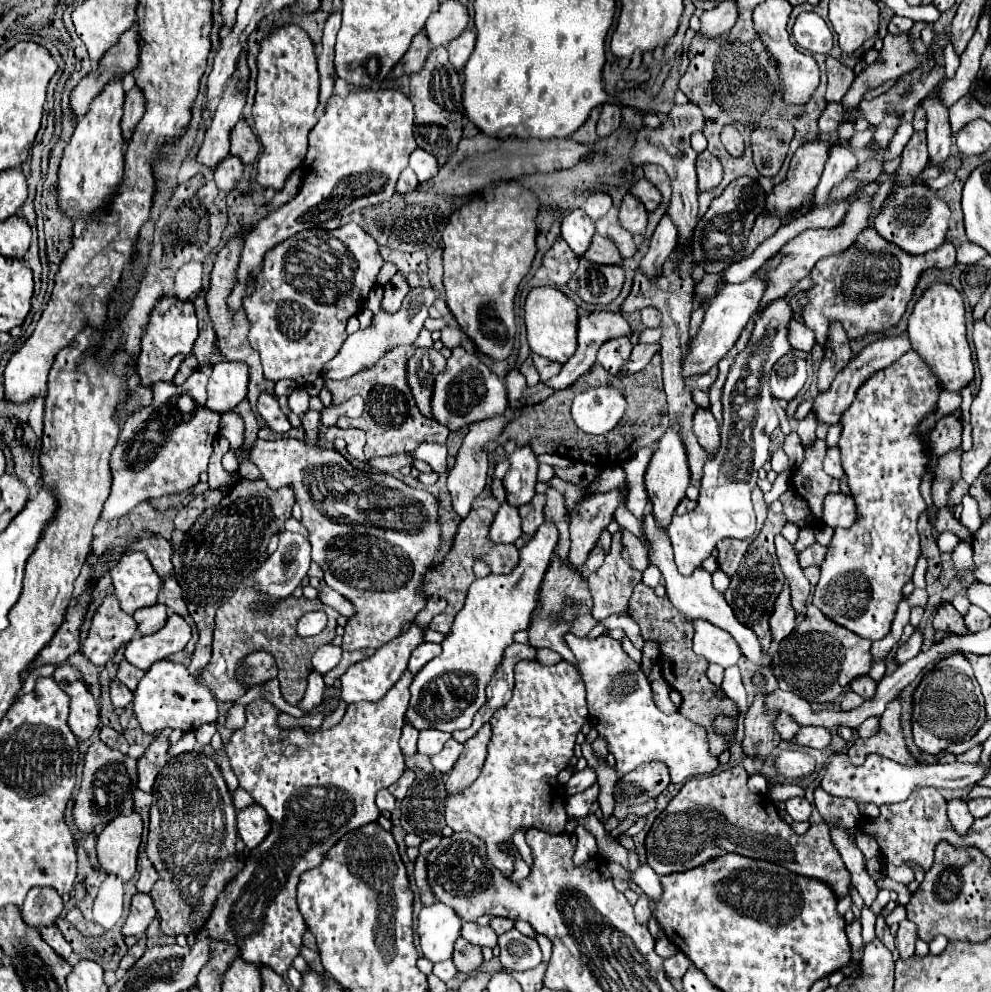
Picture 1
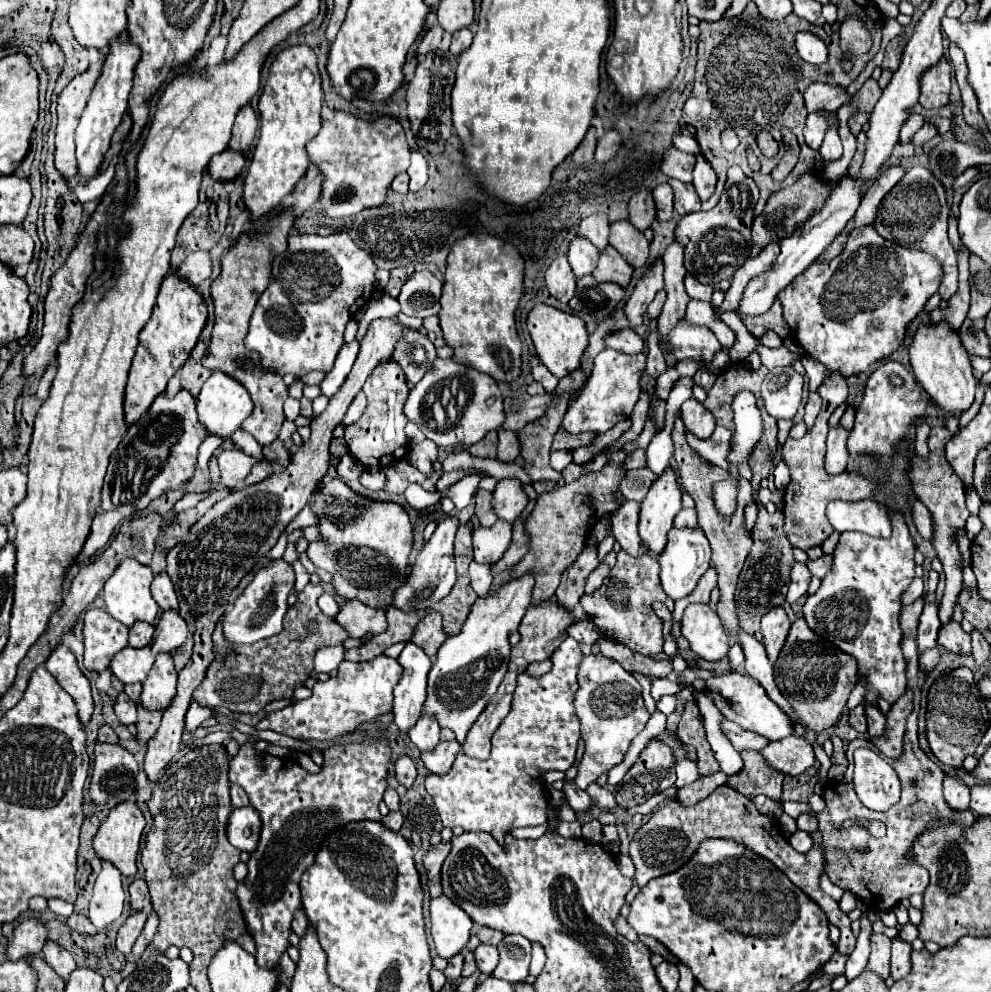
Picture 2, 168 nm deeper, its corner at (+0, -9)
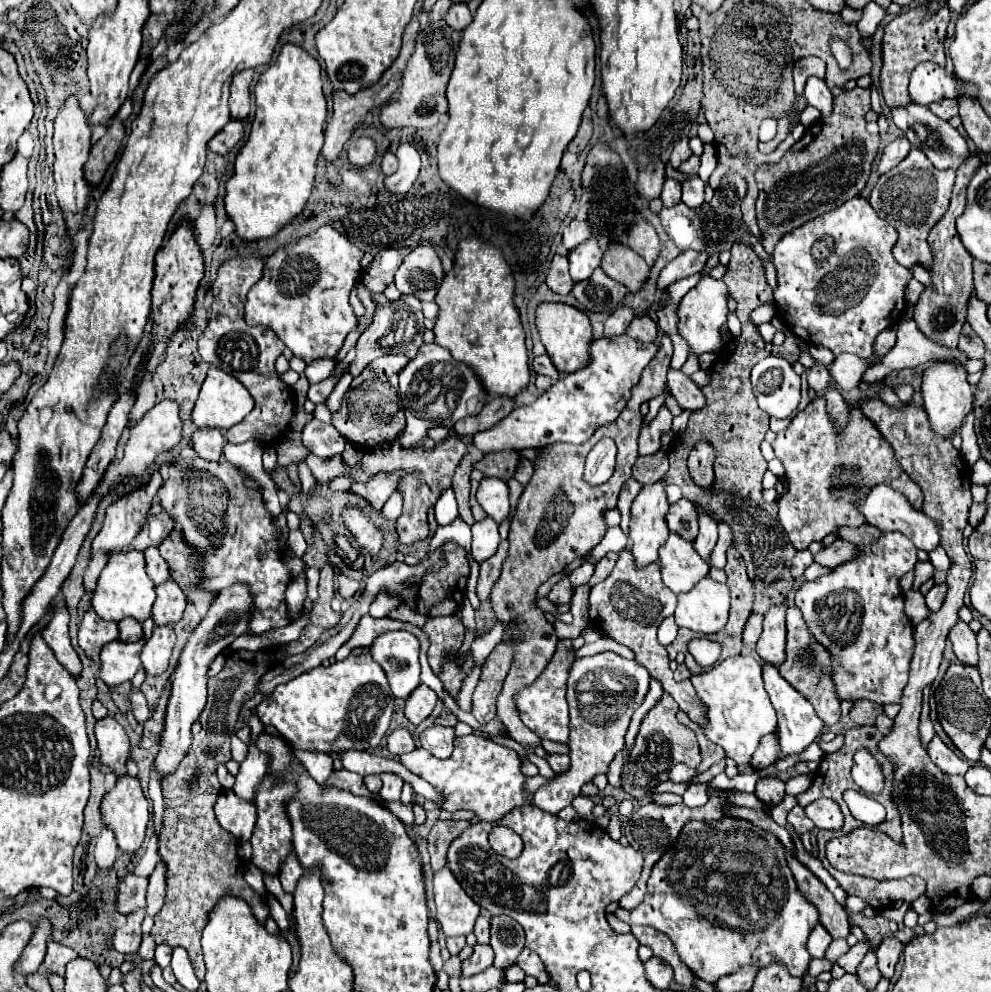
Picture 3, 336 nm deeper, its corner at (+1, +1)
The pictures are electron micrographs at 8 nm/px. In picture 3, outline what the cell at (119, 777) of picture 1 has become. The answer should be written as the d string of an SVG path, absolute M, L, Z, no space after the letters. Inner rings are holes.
M105 716L97 720L95 724L95 736L97 736L97 748L101 752L101 762L117 772L117 776L125 774L125 762L131 756L131 744L123 730L123 726L113 720L111 716Z

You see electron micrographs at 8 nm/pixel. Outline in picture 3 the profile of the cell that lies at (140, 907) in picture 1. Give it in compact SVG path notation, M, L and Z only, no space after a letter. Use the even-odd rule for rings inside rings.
M137 910L119 924L119 928L113 934L113 948L121 954L133 954L141 946L141 922L145 918L145 910Z

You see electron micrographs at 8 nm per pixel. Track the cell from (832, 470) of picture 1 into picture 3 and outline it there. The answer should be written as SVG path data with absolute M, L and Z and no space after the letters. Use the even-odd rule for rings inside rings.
M827 388L823 392L823 398L827 400L827 406L829 406L829 416L835 420L837 428L841 430L847 422L847 414L849 414L849 408L845 404L845 400L841 398L841 394L835 390L835 388Z

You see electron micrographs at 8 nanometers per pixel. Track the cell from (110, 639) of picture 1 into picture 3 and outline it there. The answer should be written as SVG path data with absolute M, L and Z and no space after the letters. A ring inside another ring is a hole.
M87 610L81 624L79 624L79 646L89 658L97 658L101 648L107 642L117 640L117 624L105 622L95 616L93 610Z

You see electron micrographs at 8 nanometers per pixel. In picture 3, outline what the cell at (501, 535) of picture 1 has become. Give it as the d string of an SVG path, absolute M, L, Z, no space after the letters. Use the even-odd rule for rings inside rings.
M485 518L481 522L475 522L471 526L473 530L473 542L471 542L471 554L477 556L477 562L485 562L497 552L499 546L499 530L497 522Z

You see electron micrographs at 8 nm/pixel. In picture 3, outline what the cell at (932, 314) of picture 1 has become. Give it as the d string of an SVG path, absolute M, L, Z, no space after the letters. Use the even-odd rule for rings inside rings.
M933 364L929 370L923 372L921 384L925 412L929 416L929 424L937 436L951 438L963 424L965 416L971 412L973 406L973 388L967 382L967 372L955 364Z

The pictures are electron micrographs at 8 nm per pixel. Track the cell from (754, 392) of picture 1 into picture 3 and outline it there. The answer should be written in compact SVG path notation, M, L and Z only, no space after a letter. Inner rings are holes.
M673 534L661 546L659 564L665 586L671 588L675 594L689 592L701 578L709 574L709 566L695 552L693 542Z

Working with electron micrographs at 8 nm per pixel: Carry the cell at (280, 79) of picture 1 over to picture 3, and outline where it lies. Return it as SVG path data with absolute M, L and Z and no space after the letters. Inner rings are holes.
M285 44L275 68L267 68L261 74L255 86L255 104L257 114L249 138L237 152L233 174L225 184L225 212L233 222L237 236L249 242L275 236L301 214L311 196L315 166L323 148L323 124L327 118L327 102L321 92L321 64L301 46Z

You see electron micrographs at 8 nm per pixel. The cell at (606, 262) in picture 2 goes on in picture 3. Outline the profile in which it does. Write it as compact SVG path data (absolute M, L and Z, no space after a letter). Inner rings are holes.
M609 244L601 268L609 278L621 282L629 292L637 292L649 278L649 266L645 260L623 244Z

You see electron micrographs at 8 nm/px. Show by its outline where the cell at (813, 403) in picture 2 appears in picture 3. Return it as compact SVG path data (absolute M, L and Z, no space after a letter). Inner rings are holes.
M815 364L807 370L807 380L809 380L809 386L815 388L817 392L825 390L829 386L829 370L823 364Z

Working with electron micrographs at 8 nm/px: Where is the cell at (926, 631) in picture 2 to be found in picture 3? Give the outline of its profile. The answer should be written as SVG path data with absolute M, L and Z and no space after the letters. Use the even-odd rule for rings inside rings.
M945 582L935 584L935 586L927 592L927 596L925 596L925 600L927 600L927 608L929 608L931 612L937 612L937 610L941 608L943 600L945 600L945 594L947 594L947 584L945 584Z

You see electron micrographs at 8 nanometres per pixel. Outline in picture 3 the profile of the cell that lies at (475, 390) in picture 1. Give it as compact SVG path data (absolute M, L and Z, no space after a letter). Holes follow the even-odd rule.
M421 344L417 356L409 360L409 364L399 372L399 396L407 420L403 438L409 442L417 442L423 440L425 434L411 436L411 418L419 418L423 422L429 422L431 426L451 428L457 420L481 412L481 404L485 404L487 394L483 392L477 376L473 376L473 370L453 360L449 350L437 344Z

